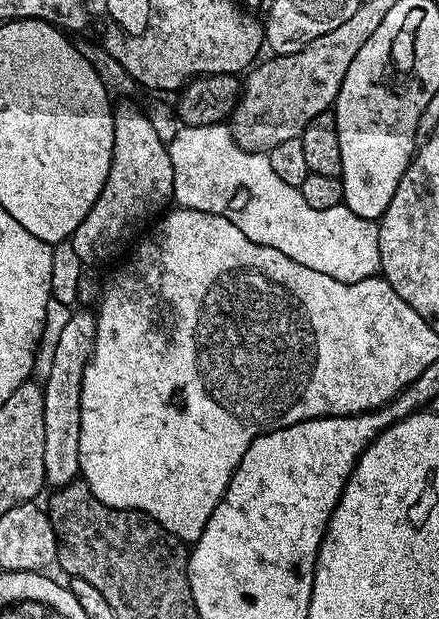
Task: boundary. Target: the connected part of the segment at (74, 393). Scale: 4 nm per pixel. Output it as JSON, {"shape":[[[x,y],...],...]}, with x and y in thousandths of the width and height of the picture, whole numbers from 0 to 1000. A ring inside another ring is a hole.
{"shape":[[[169,499],[128,557],[125,582],[116,601],[98,612],[100,654],[100,761],[103,777],[114,787],[137,788],[182,767],[180,750],[180,679],[185,677],[185,641],[189,640],[189,601],[212,574],[221,511],[210,499]]]}

